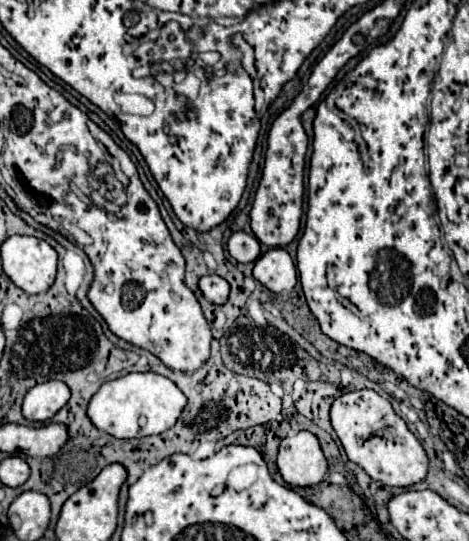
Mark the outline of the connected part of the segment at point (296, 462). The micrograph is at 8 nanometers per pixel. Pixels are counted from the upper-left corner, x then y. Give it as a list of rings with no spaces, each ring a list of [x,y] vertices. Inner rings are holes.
[[[312,432],[286,436],[278,452],[278,470],[292,486],[314,486],[326,476],[328,464],[320,442]]]

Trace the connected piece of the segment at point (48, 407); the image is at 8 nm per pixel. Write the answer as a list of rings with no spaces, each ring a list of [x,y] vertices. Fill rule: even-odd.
[[[50,380],[44,384],[36,384],[34,388],[28,390],[24,398],[22,414],[26,420],[46,422],[60,408],[64,408],[68,400],[70,400],[70,388],[64,382]]]

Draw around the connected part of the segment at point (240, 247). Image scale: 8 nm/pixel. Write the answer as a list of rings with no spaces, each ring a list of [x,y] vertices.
[[[234,232],[228,240],[228,252],[232,258],[236,258],[242,264],[248,262],[256,262],[256,258],[262,254],[260,250],[260,242],[256,240],[256,236],[246,234],[246,232]]]

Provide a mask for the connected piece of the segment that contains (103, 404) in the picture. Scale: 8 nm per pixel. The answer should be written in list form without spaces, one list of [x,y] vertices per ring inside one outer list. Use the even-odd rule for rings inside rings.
[[[132,372],[122,378],[104,382],[88,404],[88,416],[100,430],[114,438],[144,438],[160,434],[176,424],[186,408],[186,396],[166,376],[154,372]]]

